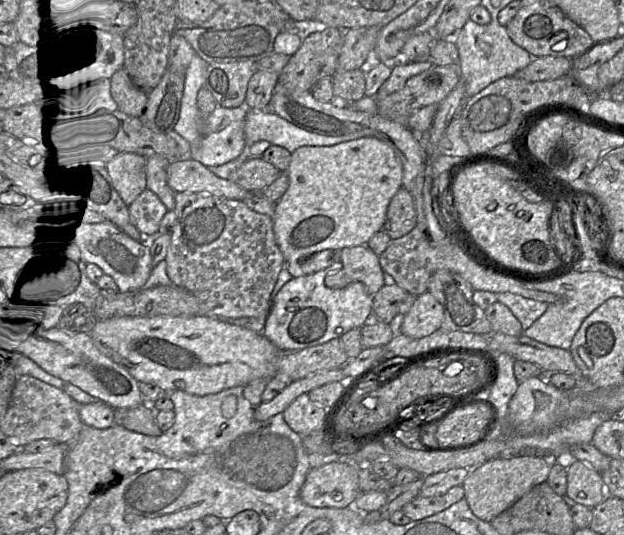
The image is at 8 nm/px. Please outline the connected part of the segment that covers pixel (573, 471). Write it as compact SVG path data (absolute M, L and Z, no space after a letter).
M568 461L566 495L577 504L596 507L607 497L601 473L581 461Z

